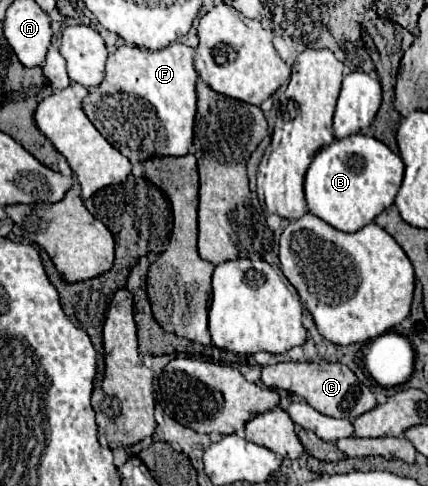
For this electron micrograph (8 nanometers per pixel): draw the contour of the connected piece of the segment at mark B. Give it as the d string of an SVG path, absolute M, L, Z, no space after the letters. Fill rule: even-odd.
M362 133L336 139L320 149L306 173L306 201L312 215L320 217L338 231L354 233L372 223L386 207L394 203L404 177L402 159L382 141Z

